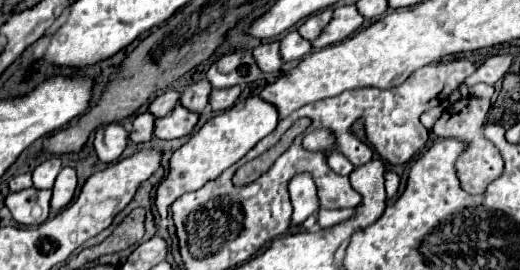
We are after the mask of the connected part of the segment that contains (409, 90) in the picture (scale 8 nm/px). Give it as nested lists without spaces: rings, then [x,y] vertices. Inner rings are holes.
[[[469,60],[429,64],[429,66],[415,70],[403,82],[403,86],[395,86],[389,90],[375,90],[375,88],[347,90],[345,94],[303,106],[301,110],[295,110],[291,116],[293,116],[293,122],[301,116],[309,116],[313,120],[311,126],[305,130],[305,134],[319,130],[319,128],[329,128],[335,136],[337,152],[343,154],[353,166],[361,166],[371,160],[371,146],[369,144],[377,144],[377,154],[381,158],[385,158],[385,162],[397,166],[397,164],[409,162],[415,156],[415,152],[427,144],[429,130],[419,120],[423,110],[427,110],[433,104],[439,104],[443,98],[447,98],[473,72],[475,72],[475,66],[469,64]],[[357,118],[363,118],[363,122],[365,122],[367,142],[361,142],[359,138],[355,138],[351,134],[351,126]]]

